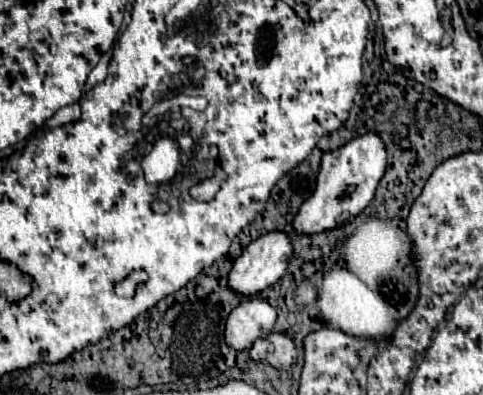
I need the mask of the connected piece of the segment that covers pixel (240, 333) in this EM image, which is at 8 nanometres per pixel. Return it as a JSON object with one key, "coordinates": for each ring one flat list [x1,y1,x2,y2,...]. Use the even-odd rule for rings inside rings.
{"coordinates":[[247,299,225,321,225,343,235,351,247,351,257,339,265,339,277,321,277,311,265,299]]}

